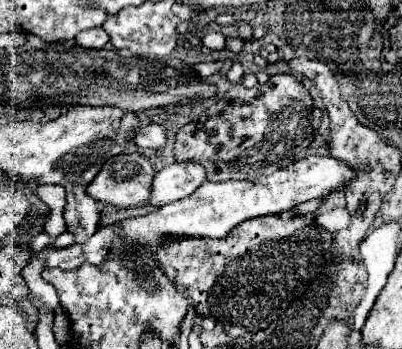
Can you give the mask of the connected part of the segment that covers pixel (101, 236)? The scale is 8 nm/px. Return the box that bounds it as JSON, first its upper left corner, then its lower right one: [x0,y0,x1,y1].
[38,155,356,269]

